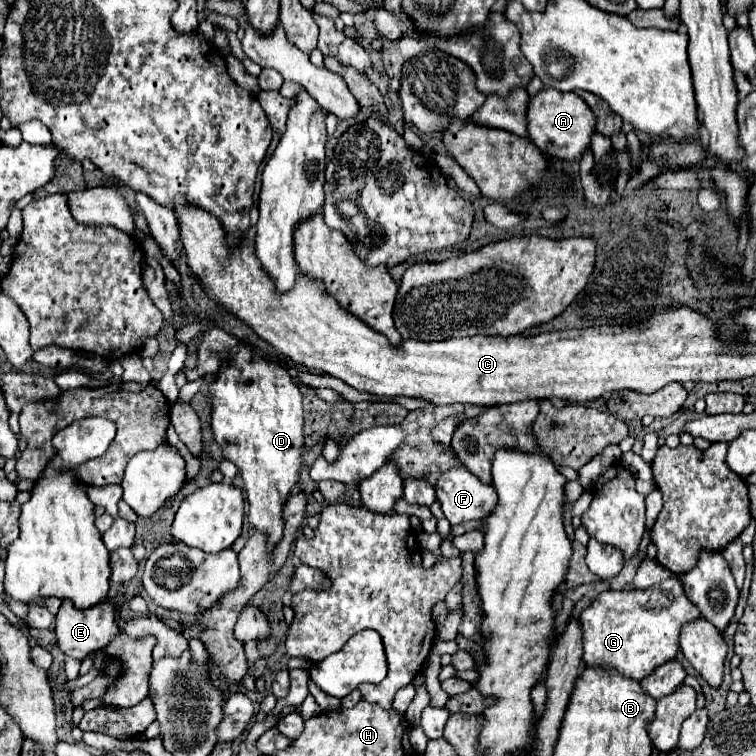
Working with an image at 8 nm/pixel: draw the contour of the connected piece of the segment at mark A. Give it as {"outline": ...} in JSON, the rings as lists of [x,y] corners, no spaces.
{"outline":[[[542,88],[536,96],[530,96],[526,108],[528,138],[546,154],[566,162],[580,162],[582,152],[590,148],[590,136],[594,132],[594,114],[588,104],[574,92],[560,92],[554,88]]]}

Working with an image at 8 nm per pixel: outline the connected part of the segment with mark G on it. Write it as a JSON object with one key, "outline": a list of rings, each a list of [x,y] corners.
{"outline":[[[672,576],[670,582],[664,582],[664,588],[662,588],[662,594],[670,598],[668,606],[656,608],[650,602],[650,596],[654,590],[660,590],[660,586],[646,588],[646,590],[630,588],[620,592],[608,590],[608,592],[602,592],[590,604],[590,608],[582,610],[580,624],[584,632],[584,656],[582,656],[584,664],[588,666],[610,664],[624,676],[642,680],[664,662],[670,662],[676,658],[676,652],[680,650],[678,638],[680,638],[682,626],[690,620],[696,620],[702,614],[698,612],[698,606],[694,606],[686,598],[682,584],[676,580],[676,576]]]}

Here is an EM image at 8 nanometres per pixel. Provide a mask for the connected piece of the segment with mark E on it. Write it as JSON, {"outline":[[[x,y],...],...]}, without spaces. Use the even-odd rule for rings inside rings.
{"outline":[[[62,602],[60,612],[56,614],[56,628],[54,628],[58,648],[66,656],[72,656],[76,660],[84,660],[92,652],[106,648],[120,634],[120,628],[118,628],[118,624],[114,620],[114,612],[116,610],[114,610],[114,606],[110,602],[102,602],[102,604],[92,606],[88,610],[76,610],[72,606],[72,602]]]}

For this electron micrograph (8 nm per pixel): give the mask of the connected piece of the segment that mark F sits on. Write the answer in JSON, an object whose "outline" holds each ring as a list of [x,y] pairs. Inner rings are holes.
{"outline":[[[452,466],[440,474],[436,482],[436,500],[440,502],[450,526],[468,520],[482,520],[498,502],[496,490],[480,482],[480,478],[470,474],[464,466]]]}

